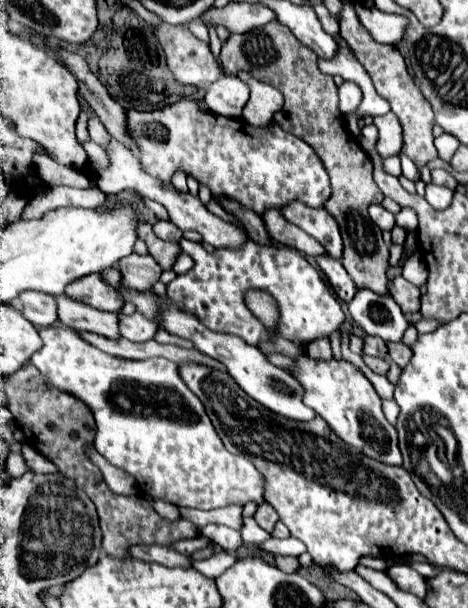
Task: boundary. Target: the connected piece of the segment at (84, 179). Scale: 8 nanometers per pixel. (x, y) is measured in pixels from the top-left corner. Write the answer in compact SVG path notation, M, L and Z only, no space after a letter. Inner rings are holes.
M35 154L33 162L35 162L35 168L37 168L41 180L49 186L71 186L71 188L89 188L89 186L93 186L93 178L87 172L73 170L73 168L67 168L67 166L61 168L59 164L55 164L45 154Z

